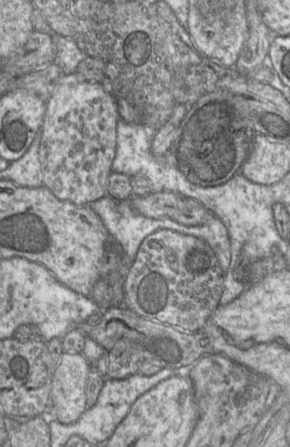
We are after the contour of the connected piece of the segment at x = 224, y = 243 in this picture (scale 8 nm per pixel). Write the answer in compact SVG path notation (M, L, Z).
M214 215L204 224L196 225L196 226L186 226L178 222L175 222L175 223L169 222L169 224L160 224L160 225L169 225L170 228L162 228L159 230L163 230L163 229L173 230L182 234L187 234L187 235L198 237L206 241L209 244L209 246L212 248L212 250L214 251L221 269L225 273L227 272L231 263L231 242L230 242L227 228L218 217Z

